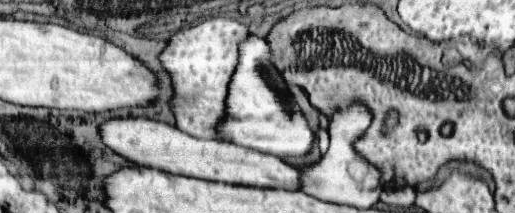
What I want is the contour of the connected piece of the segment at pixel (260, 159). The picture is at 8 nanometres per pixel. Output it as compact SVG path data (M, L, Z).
M114 117L98 125L98 133L102 137L102 143L114 153L128 157L128 161L162 169L166 173L236 185L298 189L298 169L284 163L280 157L258 153L254 149L246 149L228 141L190 137L174 125L160 123L148 117Z

